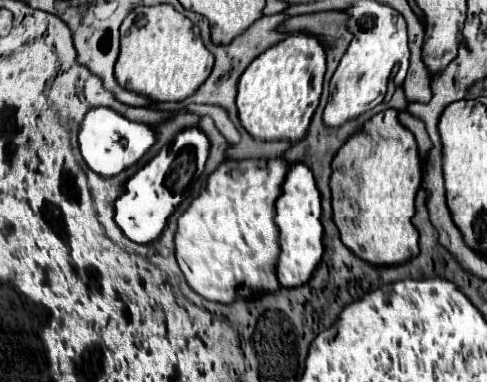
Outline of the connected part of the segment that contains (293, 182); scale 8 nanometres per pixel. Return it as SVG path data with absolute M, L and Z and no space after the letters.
M294 163L286 175L286 181L282 185L282 195L276 205L276 225L280 229L280 259L276 267L276 275L282 287L300 287L304 285L314 269L318 267L324 245L322 245L322 197L316 187L316 179L308 165Z

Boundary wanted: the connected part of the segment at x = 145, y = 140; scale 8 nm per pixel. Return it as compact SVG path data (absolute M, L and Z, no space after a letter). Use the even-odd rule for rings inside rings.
M104 107L90 109L80 125L78 133L78 143L80 143L80 153L88 167L94 173L100 173L102 177L114 177L134 165L154 143L156 143L156 133L152 127L136 121L128 121L120 113Z

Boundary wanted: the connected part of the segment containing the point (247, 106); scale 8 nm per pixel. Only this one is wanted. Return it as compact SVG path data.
M292 33L258 55L238 81L236 105L246 131L262 141L302 139L320 101L324 71L324 47L314 35L308 33Z

